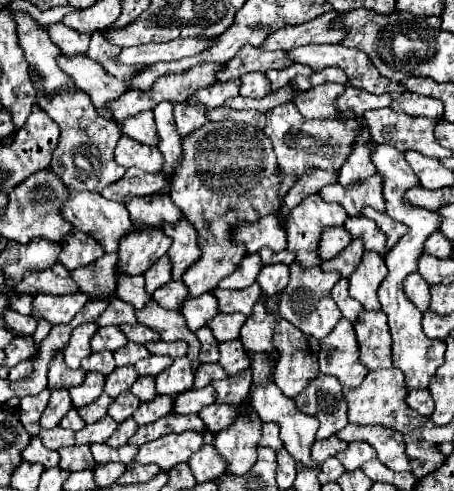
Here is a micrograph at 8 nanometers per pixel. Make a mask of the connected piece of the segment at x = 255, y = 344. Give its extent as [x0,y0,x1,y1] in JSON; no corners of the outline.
[241,297,277,351]

